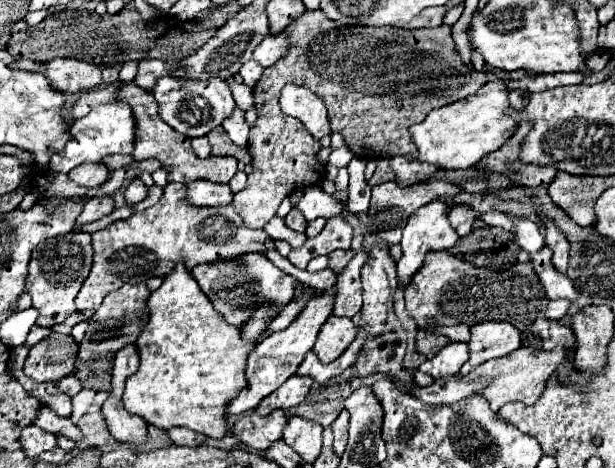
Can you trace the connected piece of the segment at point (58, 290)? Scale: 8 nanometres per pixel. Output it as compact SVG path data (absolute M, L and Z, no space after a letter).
M68 232L66 236L54 236L54 238L46 238L42 240L42 244L38 244L32 252L32 260L28 266L28 276L26 276L26 292L32 296L32 306L40 312L36 324L38 326L54 326L64 322L70 314L76 312L74 306L74 298L82 286L82 282L88 278L92 270L92 236L88 232Z

